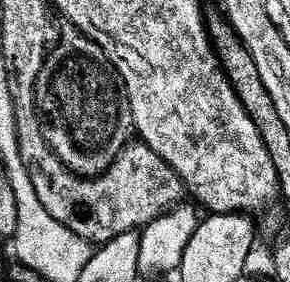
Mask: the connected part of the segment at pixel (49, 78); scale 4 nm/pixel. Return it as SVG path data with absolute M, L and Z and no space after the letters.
M69 23L61 26L60 33L61 36L50 46L34 84L40 131L60 163L67 165L79 177L97 177L114 162L118 152L131 140L135 132L132 111L126 90L102 48Z

